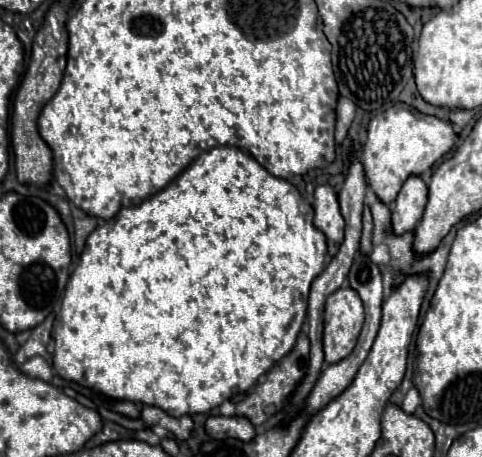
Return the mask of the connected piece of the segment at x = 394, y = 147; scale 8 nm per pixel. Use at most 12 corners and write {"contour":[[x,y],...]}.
{"contour":[[404,102],[368,124],[362,164],[392,204],[454,146],[450,122]]}

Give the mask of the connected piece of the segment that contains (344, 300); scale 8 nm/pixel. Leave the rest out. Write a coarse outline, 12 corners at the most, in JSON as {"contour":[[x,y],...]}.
{"contour":[[338,288],[326,298],[324,354],[340,362],[364,324],[358,292]]}

